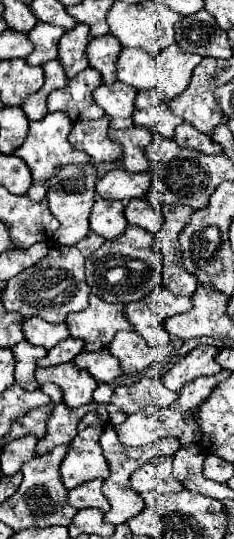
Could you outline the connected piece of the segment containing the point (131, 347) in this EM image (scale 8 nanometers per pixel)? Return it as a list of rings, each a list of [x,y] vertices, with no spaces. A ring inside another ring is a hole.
[[[116,332],[108,350],[112,352],[112,356],[120,360],[124,374],[142,372],[146,366],[154,362],[162,362],[174,354],[172,344],[154,348],[148,342],[144,342],[144,338],[140,338],[136,332]]]

